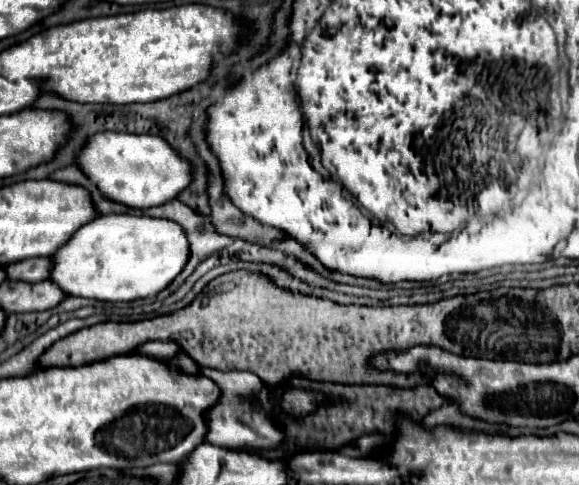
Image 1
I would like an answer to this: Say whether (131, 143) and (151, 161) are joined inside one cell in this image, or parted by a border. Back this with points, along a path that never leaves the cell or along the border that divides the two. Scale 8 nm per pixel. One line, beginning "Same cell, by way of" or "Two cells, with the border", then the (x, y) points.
Same cell, by way of (143, 155)

